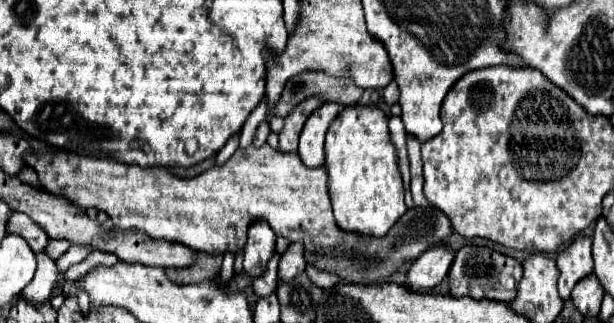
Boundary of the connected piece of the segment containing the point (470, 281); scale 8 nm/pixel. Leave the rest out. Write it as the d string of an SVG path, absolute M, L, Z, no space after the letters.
M463 246L457 250L447 278L449 278L449 294L455 298L469 296L473 300L485 298L485 300L497 300L497 302L511 302L517 294L519 280L523 278L523 266L515 258L495 252L491 248Z

